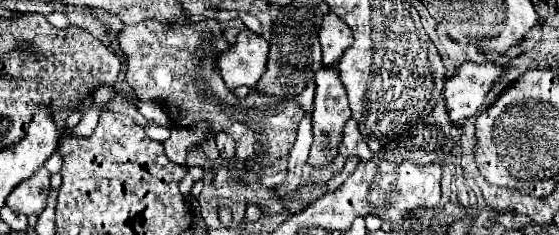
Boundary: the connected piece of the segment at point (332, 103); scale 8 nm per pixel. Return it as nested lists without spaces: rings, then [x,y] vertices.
[[[323,67],[315,75],[315,83],[317,83],[317,91],[315,91],[315,109],[313,109],[313,145],[311,145],[311,153],[309,153],[309,159],[307,159],[309,167],[327,165],[329,161],[335,159],[335,155],[339,153],[337,145],[341,141],[343,125],[351,117],[347,91],[345,91],[345,87],[339,79],[337,67]]]

